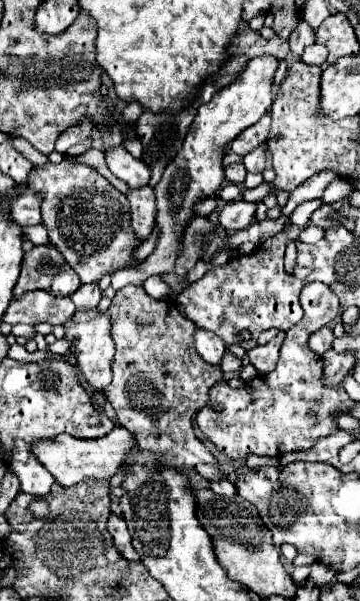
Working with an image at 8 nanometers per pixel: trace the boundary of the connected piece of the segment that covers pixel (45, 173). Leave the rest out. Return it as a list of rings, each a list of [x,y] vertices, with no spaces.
[[[64,158],[60,164],[48,162],[30,172],[28,188],[44,192],[42,220],[48,228],[50,244],[60,250],[82,282],[96,282],[104,274],[126,268],[138,242],[130,226],[128,198],[120,194],[96,168]]]

